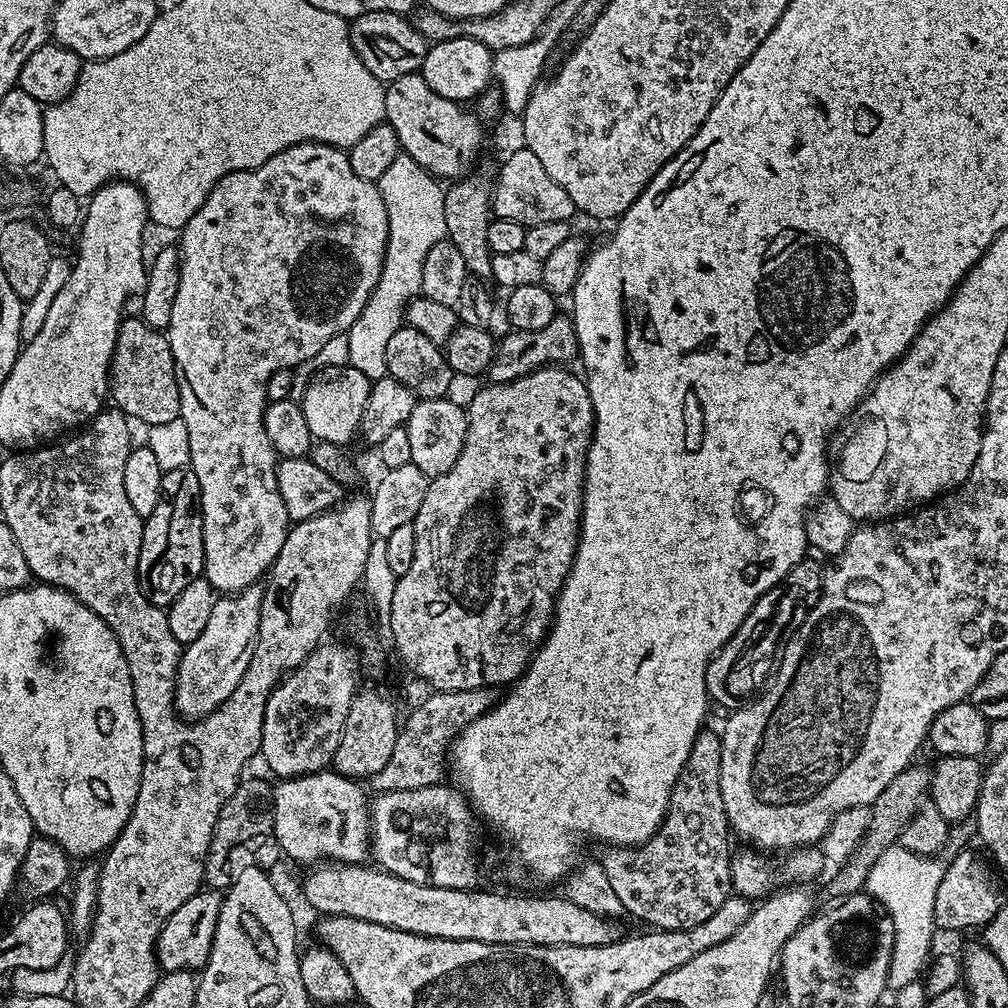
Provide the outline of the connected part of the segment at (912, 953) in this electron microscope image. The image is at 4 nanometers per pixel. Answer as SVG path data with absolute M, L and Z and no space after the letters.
M897 842L886 849L882 858L874 862L868 875L866 885L867 895L878 901L888 911L889 918L894 922L894 946L890 954L890 970L888 971L888 988L893 993L898 993L904 986L919 981L925 975L929 966L932 950L932 932L934 933L934 900L938 891L938 884L942 881L945 861L936 856L919 856L906 850Z

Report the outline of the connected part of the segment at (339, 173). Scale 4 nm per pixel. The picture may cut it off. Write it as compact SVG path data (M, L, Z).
M308 140L305 144L295 144L262 162L262 166L246 172L231 172L212 187L211 194L202 206L186 222L179 233L180 281L178 294L174 298L174 314L166 329L168 345L176 363L176 381L180 387L180 419L186 422L186 434L190 434L189 465L198 474L200 487L200 513L204 519L204 571L203 579L209 580L220 594L235 594L244 588L251 588L256 580L265 575L278 558L282 542L286 542L290 521L285 503L279 494L276 481L278 453L270 438L264 432L264 409L270 401L266 386L270 374L283 368L295 369L303 360L312 360L328 344L331 336L347 333L355 319L362 314L363 307L371 296L380 272L383 270L384 252L387 250L387 210L379 186L376 182L360 178L348 161L348 153L332 144L318 144Z

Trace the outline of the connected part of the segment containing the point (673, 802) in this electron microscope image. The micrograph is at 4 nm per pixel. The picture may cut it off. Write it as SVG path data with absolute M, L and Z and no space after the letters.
M702 730L696 735L694 746L690 750L690 754L686 758L686 766L682 770L682 774L678 778L678 782L672 788L670 794L670 802L668 809L664 815L664 820L650 839L639 846L608 846L603 850L604 857L599 857L599 864L604 867L606 879L610 881L610 886L614 890L614 894L618 894L618 902L622 902L625 913L630 917L633 916L636 920L642 920L644 925L651 926L656 930L665 932L685 931L687 929L698 926L702 922L706 922L718 910L718 906L722 906L722 902L726 902L726 898L733 895L732 887L732 860L728 856L728 836L730 837L730 829L728 819L726 818L726 810L722 806L722 746L720 745L719 735L714 731Z

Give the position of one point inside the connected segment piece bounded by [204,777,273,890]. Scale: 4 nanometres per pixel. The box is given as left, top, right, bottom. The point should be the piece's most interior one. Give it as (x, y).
(248, 814)

